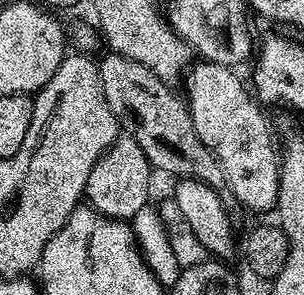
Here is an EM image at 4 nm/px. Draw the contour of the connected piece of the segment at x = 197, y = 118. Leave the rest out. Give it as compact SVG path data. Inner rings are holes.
M198 60L184 74L183 97L195 131L223 167L223 175L227 175L227 183L237 205L261 213L264 209L272 210L277 203L281 174L279 149L273 146L273 133L269 130L269 121L264 113L266 110L258 104L247 85L245 90L244 83L233 73L236 72L228 65Z

